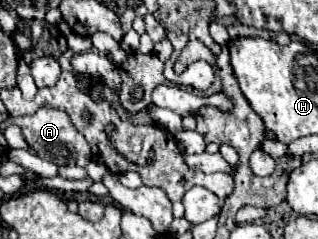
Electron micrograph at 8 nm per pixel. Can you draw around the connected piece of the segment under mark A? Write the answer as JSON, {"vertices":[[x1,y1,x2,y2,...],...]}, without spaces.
{"vertices":[[38,110,32,116,18,118,16,124,22,128,22,134,26,142,38,152,40,158,46,158,58,166,64,164,76,164,76,166,86,166,90,162,90,146,86,146,84,136,72,126,68,114,62,114,62,110]]}

